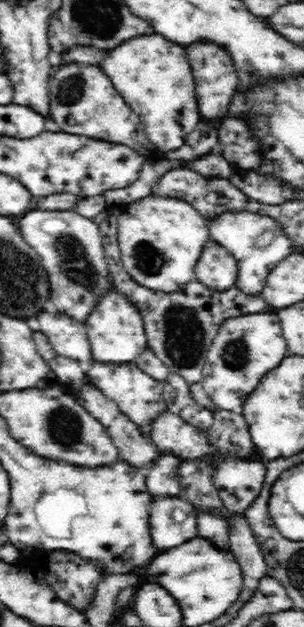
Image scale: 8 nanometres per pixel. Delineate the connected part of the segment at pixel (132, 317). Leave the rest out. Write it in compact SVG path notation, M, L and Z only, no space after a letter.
M107 271L108 284L102 287L102 292L94 299L89 313L84 319L86 334L92 349L92 357L104 362L128 362L135 360L148 349L148 339L145 322L141 310L119 286L113 282Z

